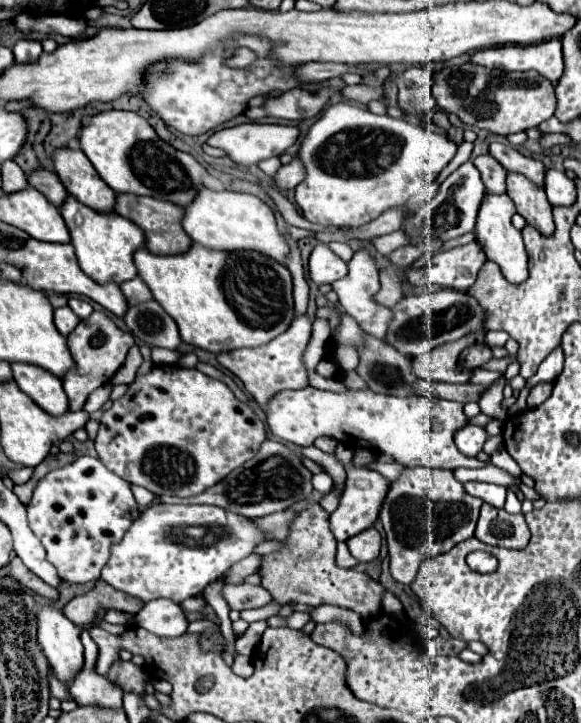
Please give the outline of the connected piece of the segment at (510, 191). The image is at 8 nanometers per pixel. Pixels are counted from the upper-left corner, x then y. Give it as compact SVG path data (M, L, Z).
M507 173L507 195L513 199L517 213L543 237L551 237L555 233L551 205L543 189L537 189L537 185L525 181L519 173Z

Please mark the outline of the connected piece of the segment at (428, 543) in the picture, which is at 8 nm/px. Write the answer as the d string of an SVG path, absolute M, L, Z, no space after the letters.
M413 467L405 469L401 481L393 481L381 507L381 523L389 537L391 575L399 583L413 583L419 565L435 555L443 555L457 543L471 539L483 501L465 493L463 485L449 469Z

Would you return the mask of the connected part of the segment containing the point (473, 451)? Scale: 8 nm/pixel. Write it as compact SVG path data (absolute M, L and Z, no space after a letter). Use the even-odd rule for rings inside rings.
M465 425L463 429L459 429L455 433L455 445L459 447L459 451L467 457L475 457L481 449L483 449L483 443L487 439L487 431L485 427L479 427L479 425Z

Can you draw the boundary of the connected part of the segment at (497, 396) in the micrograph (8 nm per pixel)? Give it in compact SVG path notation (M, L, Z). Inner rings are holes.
M499 377L499 379L495 379L495 381L487 387L487 391L483 393L483 397L481 397L481 401L479 401L481 413L505 421L507 409L501 407L501 401L503 401L503 387L505 387L505 385L507 385L505 377Z

